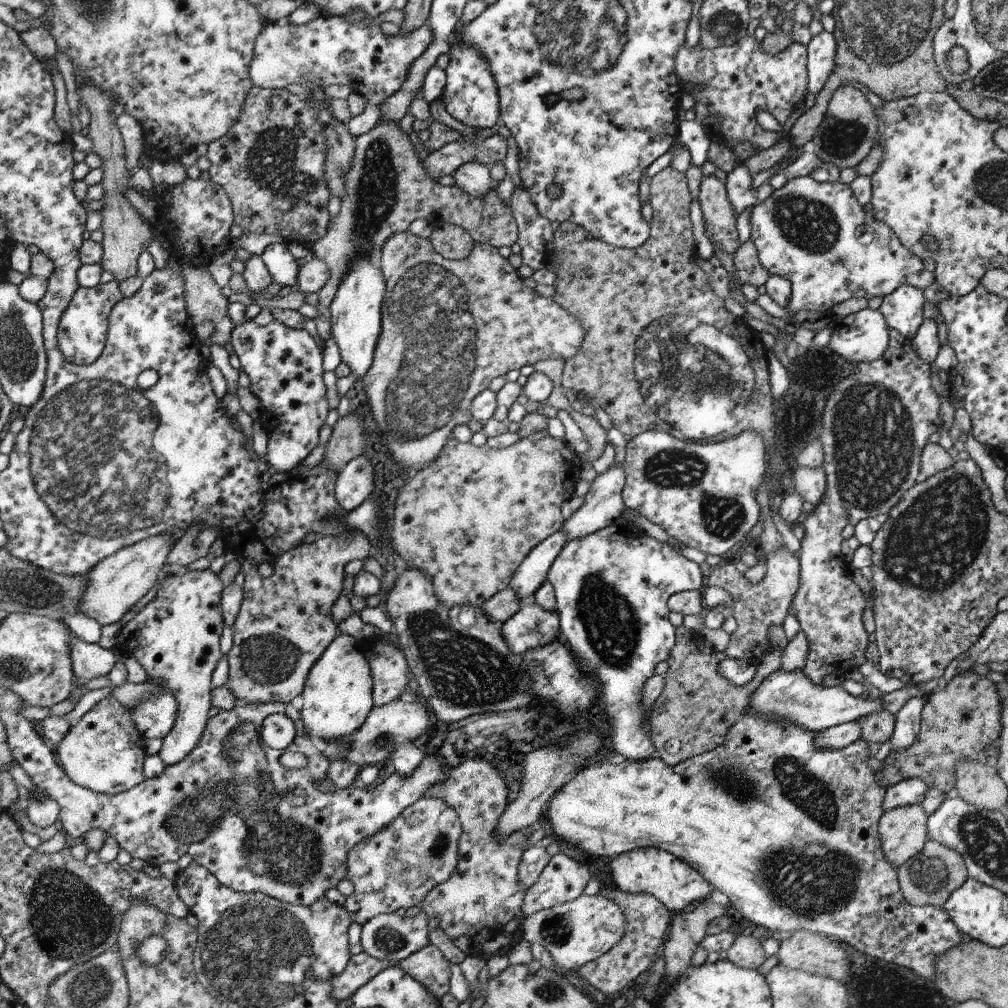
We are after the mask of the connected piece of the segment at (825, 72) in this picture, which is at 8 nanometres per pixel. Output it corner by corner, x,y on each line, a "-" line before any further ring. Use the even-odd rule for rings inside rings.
822,31
807,45
807,90
817,95
835,67
837,40
833,33

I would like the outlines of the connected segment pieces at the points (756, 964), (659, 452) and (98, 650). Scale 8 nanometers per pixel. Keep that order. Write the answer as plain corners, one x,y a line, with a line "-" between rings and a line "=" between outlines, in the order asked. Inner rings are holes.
738,935
734,944
727,950
727,958
743,969
760,969
768,956
762,949
762,940
754,936
=
659,429
646,430
627,442
623,469
625,472
625,485
621,495
626,509
630,510
630,512
635,511
642,516
646,516
650,522
658,524
673,539
676,538
678,542
685,546
702,550
707,555
718,554
718,556
722,557
732,547
736,547
745,541
746,534
759,522
761,508
757,501
757,492
763,481
765,481
767,474
767,452
765,451
765,442
760,431
746,429
739,435
721,441
699,442
680,440
679,437
672,436
671,433
=
79,636
70,640
70,649
76,676
82,682
107,675
118,660
111,649
105,649
102,644
87,643

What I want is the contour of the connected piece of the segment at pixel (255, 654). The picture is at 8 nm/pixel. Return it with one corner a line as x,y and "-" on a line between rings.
349,530
339,537
328,535
313,544
302,543
283,552
275,560
274,572
268,578
262,578
257,573
255,562
242,562
241,570
245,575
244,600
232,626
234,636
233,645
227,654
229,677
226,681
238,704
255,705
274,701
290,703
292,698
302,694
311,668
340,633
331,610
342,592
344,566
351,560
366,560
371,556
371,546
369,538
358,530

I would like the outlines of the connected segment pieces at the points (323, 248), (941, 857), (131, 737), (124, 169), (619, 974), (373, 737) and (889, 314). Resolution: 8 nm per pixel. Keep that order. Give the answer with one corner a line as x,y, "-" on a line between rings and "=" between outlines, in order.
380,119
372,130
355,137
354,145
354,163
347,172
340,212
327,233
310,246
314,256
324,260
330,271
328,282
317,292
320,307
329,308
334,302
344,276
356,259
362,255
370,257
373,248
382,247
394,233
408,230
416,219
458,225
468,231
474,241
497,249
517,242
519,230
511,206
498,197
498,184
493,182
494,189
483,197
472,196
455,184
444,187
426,173
409,134
400,129
398,122
=
928,840
918,854
896,869
901,894
911,905
917,907
932,905
942,908
950,894
960,888
968,878
962,855
934,840
=
109,696
95,703
82,719
70,726
64,738
56,746
57,759
63,764
64,772
74,784
107,795
130,790
145,779
142,762
146,758
144,738
135,724
134,716
119,700
=
88,82
81,85
80,88
82,89
81,101
86,104
91,112
87,135
87,138
92,140
93,147
90,152
96,153
102,159
103,177
101,185
104,190
102,198
104,205
100,214
102,216
101,227
104,237
102,241
103,258
100,263
105,270
114,274
115,280
119,283
137,274
138,257
147,250
148,244
153,239
152,224
141,217
138,210
130,205
124,195
126,187
130,186
131,174
125,161
125,146
121,132
116,124
117,119
111,116
114,103
109,93
101,91
=
616,887
604,888
600,893
616,902
625,912
625,933
618,944
602,956
587,962
580,972
594,988
609,995
620,992
628,982
651,968
655,957
662,951
673,914
655,896
646,893
626,893
=
396,699
380,706
374,706
366,722
358,731
340,739
316,739
314,746
332,761
346,761
359,767
366,765
381,766
386,763
389,754
403,742
417,740
426,732
429,724
428,708
424,702
404,703
=
903,284
884,297
879,311
884,315
890,329
896,329
902,336
912,340
923,323
924,305
924,293
915,286

